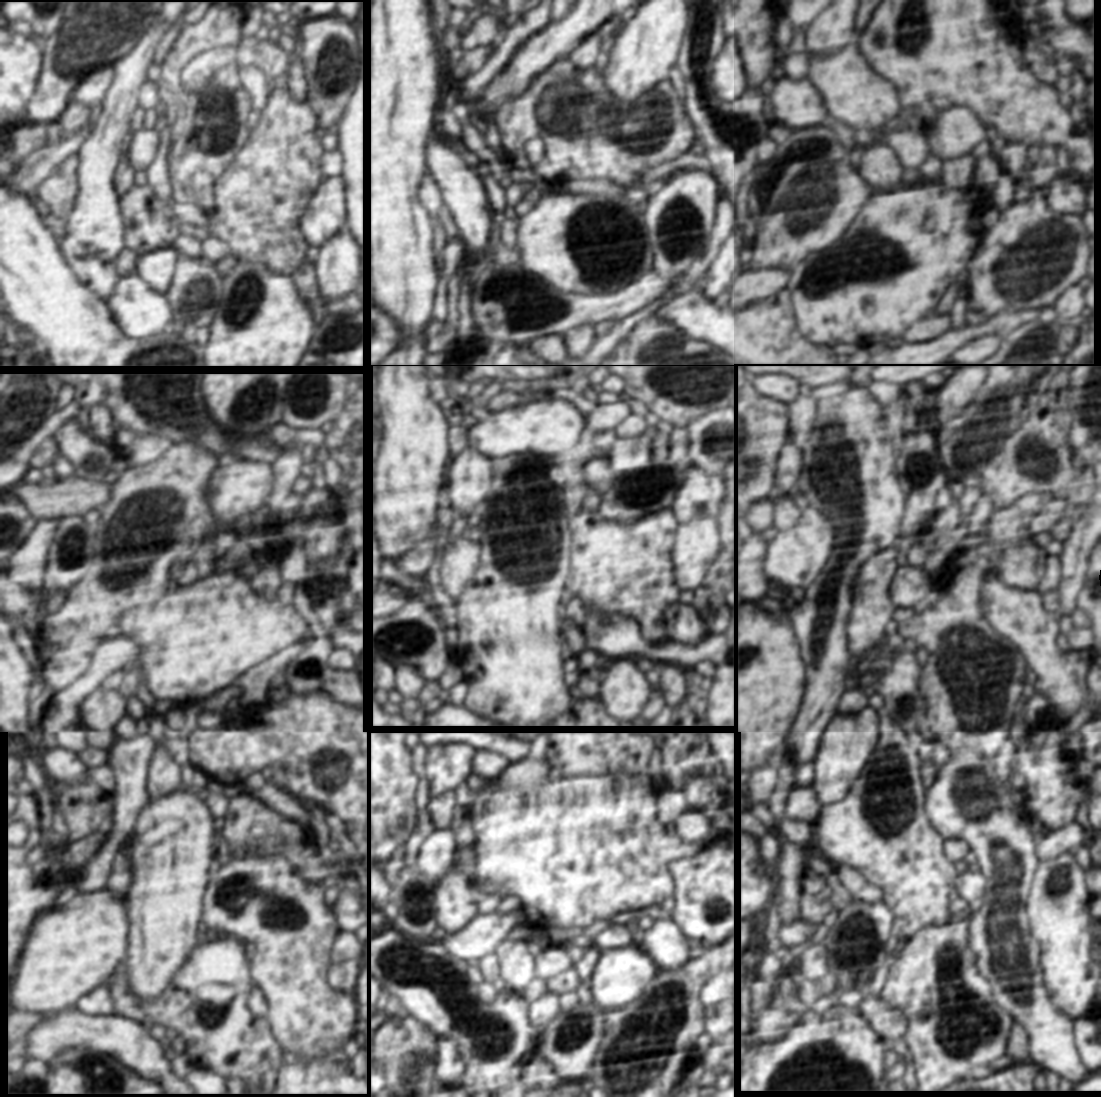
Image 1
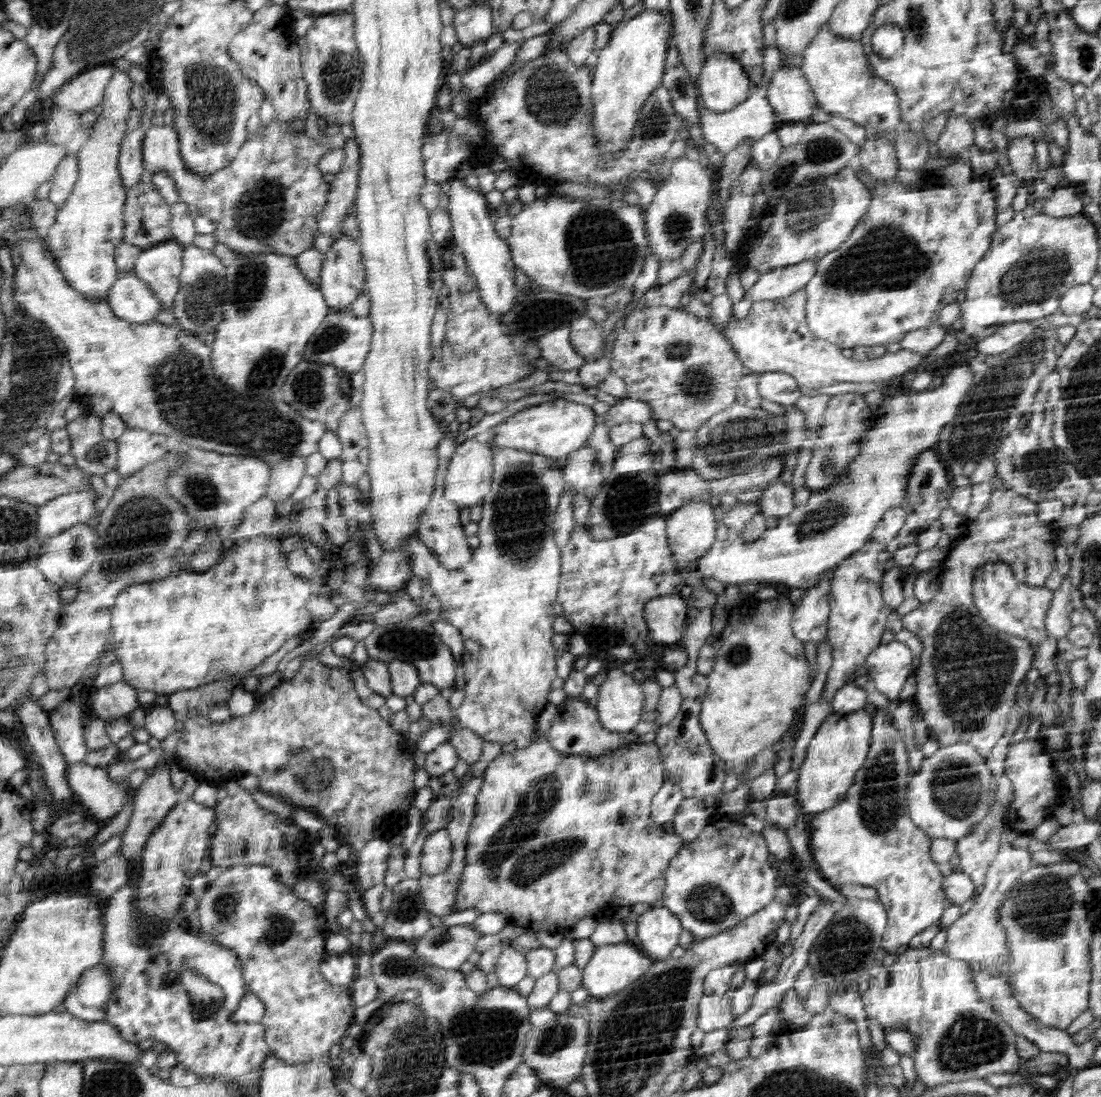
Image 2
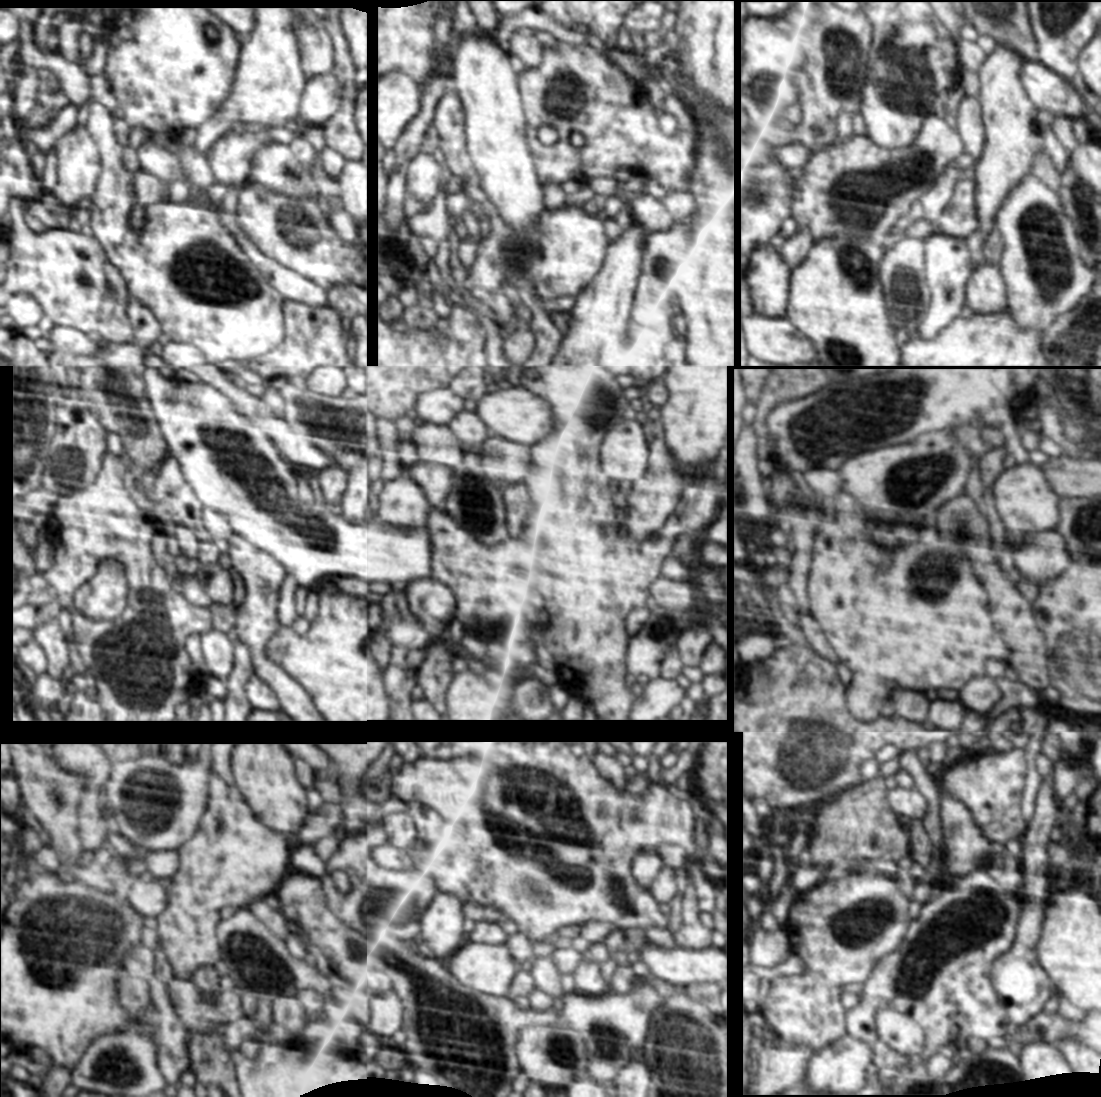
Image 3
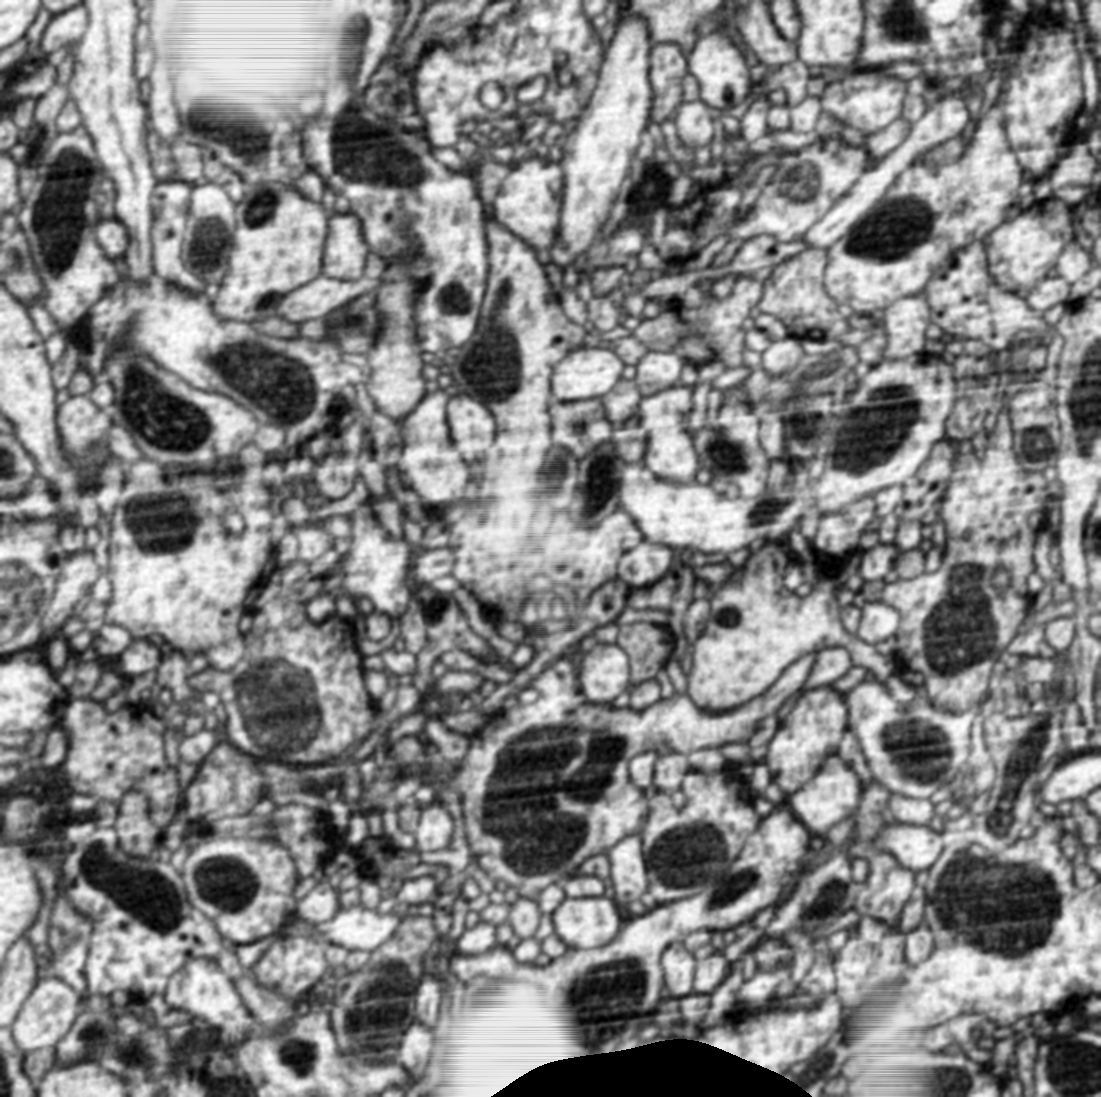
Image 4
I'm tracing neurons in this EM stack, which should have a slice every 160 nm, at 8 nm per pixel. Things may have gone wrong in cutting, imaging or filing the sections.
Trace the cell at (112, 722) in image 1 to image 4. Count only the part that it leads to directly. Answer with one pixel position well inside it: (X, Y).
(111, 640)

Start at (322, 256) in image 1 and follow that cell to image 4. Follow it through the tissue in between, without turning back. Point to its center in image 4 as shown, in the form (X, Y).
(344, 255)

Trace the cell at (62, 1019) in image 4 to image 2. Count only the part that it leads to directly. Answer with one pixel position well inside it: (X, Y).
(60, 1090)

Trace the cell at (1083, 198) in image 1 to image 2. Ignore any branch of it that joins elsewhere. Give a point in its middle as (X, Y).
(1063, 202)

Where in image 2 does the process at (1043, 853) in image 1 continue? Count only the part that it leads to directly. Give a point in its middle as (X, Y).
(1076, 836)

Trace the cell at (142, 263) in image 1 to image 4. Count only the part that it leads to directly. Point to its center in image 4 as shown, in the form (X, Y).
(170, 201)

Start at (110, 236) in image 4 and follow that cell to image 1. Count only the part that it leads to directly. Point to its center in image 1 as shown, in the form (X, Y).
(137, 310)

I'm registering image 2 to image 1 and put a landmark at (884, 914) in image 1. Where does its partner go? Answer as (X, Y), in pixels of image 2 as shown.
(877, 921)

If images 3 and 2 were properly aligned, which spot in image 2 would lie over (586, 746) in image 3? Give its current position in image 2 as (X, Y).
(509, 743)

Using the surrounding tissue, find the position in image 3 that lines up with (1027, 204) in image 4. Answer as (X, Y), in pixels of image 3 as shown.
(75, 240)

